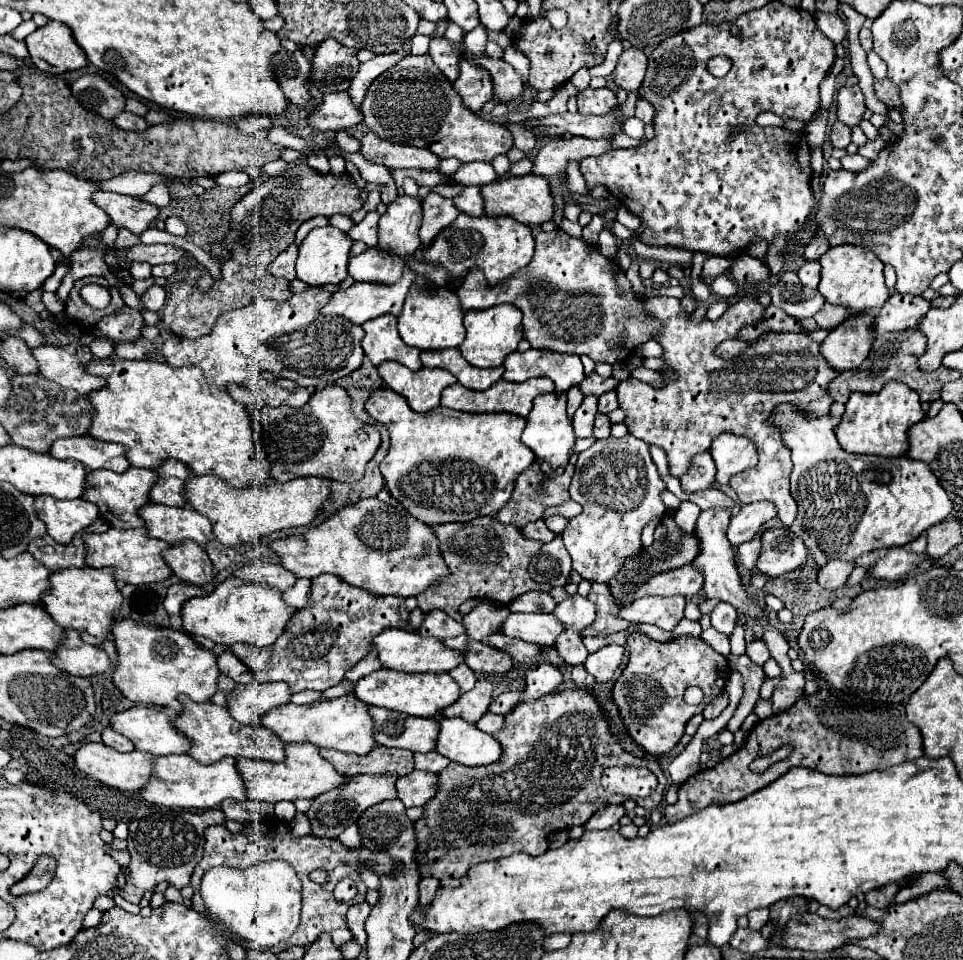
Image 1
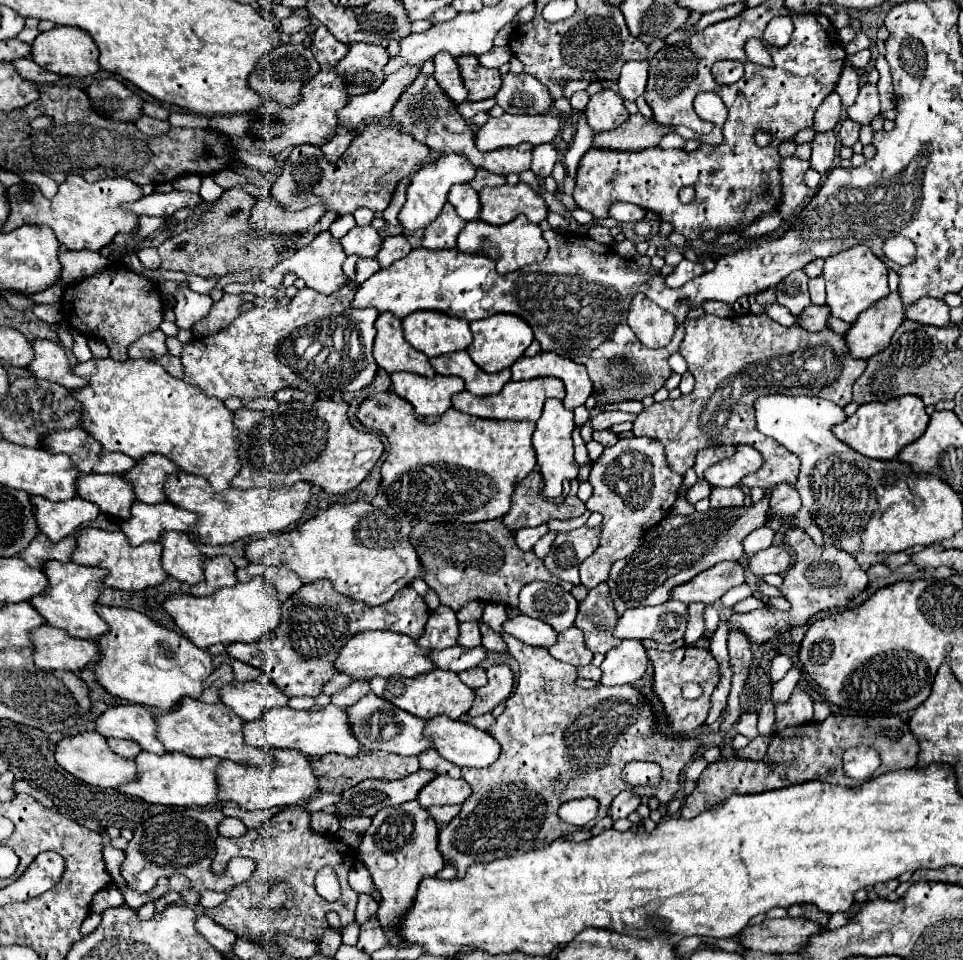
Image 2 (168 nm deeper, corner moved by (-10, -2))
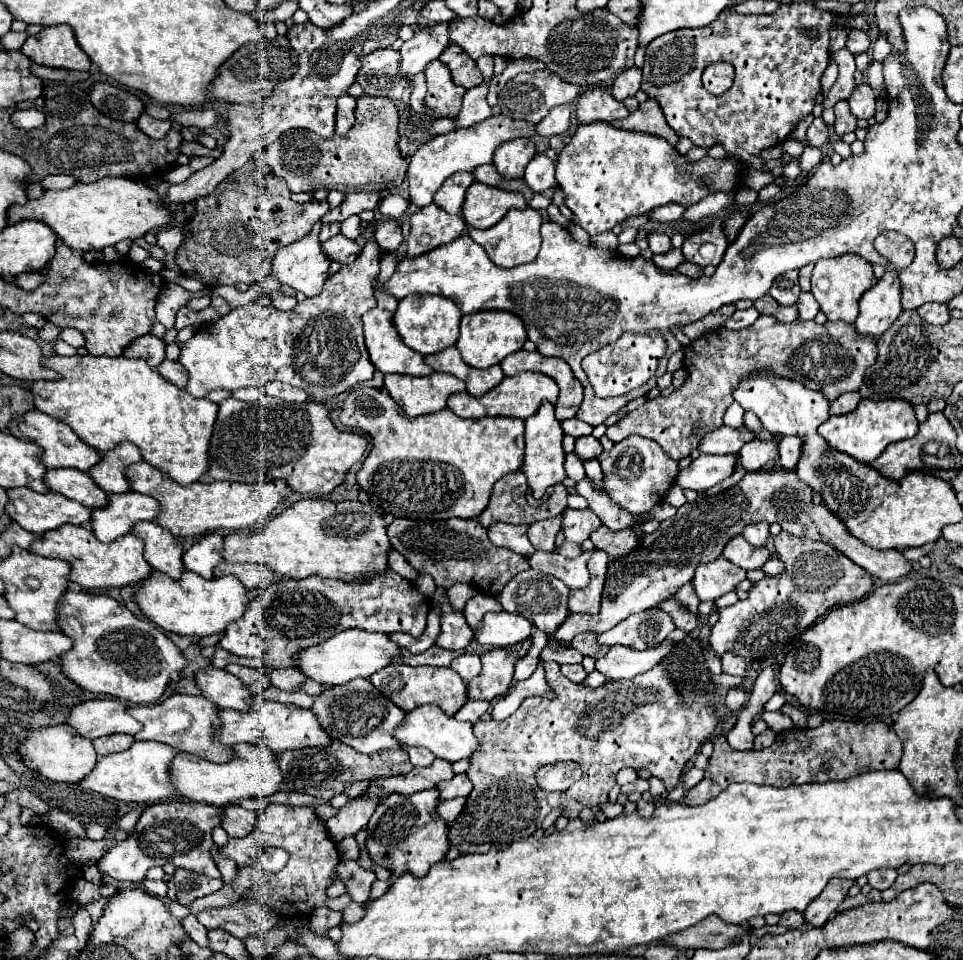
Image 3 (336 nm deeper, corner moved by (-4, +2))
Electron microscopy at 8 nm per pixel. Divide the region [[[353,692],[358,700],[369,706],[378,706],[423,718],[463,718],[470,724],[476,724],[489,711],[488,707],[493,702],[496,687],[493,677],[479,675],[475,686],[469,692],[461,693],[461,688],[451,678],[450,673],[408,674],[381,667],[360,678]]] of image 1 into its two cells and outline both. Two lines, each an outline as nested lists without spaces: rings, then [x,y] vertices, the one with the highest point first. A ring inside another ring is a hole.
[[[379,668],[358,680],[353,689],[354,695],[369,706],[378,706],[387,710],[403,712],[409,716],[435,718],[442,710],[455,704],[461,696],[461,688],[458,683],[451,678],[450,673],[432,674],[391,671],[386,668]]]
[[[479,675],[475,686],[469,692],[461,693],[455,704],[442,710],[438,717],[463,718],[470,724],[476,724],[489,711],[495,692],[493,677]]]

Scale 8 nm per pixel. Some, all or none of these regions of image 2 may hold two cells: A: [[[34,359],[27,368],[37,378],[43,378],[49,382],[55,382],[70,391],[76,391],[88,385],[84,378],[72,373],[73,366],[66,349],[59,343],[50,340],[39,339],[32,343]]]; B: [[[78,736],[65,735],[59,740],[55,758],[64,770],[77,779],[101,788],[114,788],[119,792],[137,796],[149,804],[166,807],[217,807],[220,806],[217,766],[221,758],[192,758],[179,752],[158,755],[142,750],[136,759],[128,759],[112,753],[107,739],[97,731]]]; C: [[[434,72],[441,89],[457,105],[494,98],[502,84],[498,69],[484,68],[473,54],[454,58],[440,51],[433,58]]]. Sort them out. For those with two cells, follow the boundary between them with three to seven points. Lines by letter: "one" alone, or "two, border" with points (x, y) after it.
A: one
B: two, border (135, 759), (137, 770), (135, 778), (116, 788)
C: two, border (456, 58), (455, 61), (459, 74), (466, 89), (467, 100)

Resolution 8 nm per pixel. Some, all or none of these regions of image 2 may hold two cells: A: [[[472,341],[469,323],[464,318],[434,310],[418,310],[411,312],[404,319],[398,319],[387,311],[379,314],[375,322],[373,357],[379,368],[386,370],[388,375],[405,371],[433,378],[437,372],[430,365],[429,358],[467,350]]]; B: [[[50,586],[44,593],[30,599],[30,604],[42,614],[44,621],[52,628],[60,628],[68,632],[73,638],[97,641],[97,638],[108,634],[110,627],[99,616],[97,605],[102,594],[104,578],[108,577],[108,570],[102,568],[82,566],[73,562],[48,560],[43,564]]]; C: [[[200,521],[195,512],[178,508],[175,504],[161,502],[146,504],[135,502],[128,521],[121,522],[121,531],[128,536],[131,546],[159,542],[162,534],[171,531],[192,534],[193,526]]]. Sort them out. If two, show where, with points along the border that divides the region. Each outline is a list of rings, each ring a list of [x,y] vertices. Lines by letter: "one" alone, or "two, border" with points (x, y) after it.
A: two, border (401, 319), (400, 326), (403, 330), (403, 337), (428, 359)
B: one
C: one

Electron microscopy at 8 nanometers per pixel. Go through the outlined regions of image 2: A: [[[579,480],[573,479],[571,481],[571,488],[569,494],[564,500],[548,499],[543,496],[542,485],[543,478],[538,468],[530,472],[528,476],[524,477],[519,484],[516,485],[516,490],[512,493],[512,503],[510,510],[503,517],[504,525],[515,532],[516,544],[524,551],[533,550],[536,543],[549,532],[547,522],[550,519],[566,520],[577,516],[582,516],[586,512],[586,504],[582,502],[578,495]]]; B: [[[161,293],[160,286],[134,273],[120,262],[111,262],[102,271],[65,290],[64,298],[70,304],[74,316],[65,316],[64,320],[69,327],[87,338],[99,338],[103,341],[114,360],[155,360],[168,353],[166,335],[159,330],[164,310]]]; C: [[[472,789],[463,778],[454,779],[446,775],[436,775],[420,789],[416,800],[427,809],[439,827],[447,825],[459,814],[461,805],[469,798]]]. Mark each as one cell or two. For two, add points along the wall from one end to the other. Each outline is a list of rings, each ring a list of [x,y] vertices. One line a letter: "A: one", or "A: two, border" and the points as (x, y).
A: two, border (546, 523), (522, 527), (515, 532)
B: two, border (158, 329), (153, 329), (148, 333), (140, 335), (127, 348), (129, 357)
C: two, border (460, 805), (433, 805), (427, 809)

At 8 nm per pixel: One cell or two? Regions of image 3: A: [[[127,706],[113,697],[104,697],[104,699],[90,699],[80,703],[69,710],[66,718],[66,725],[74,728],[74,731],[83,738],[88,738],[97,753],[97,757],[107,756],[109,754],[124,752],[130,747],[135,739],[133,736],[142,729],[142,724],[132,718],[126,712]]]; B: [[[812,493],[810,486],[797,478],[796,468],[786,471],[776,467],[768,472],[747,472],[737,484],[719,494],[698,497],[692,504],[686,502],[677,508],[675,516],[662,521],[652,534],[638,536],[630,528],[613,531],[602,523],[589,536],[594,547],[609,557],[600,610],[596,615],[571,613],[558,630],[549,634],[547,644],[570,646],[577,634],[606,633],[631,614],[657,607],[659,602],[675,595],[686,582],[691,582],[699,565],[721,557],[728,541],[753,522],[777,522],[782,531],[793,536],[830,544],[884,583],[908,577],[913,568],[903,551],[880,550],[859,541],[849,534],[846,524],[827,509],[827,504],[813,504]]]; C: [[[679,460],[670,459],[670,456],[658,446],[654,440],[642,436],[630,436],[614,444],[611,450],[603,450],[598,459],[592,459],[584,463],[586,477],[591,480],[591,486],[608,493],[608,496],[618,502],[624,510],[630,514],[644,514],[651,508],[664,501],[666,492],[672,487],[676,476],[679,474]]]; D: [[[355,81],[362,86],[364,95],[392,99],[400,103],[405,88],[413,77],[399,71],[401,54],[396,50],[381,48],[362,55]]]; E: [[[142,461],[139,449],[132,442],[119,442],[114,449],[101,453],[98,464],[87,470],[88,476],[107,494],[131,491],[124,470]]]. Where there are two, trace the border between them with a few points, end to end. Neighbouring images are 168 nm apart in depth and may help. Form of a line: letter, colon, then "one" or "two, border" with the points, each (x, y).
A: two, border (132, 736), (128, 733), (118, 732), (96, 737), (92, 741)
B: two, border (643, 536), (641, 543), (636, 549), (609, 561)
C: two, border (597, 459), (596, 461), (602, 472), (605, 490)
D: one
E: one

